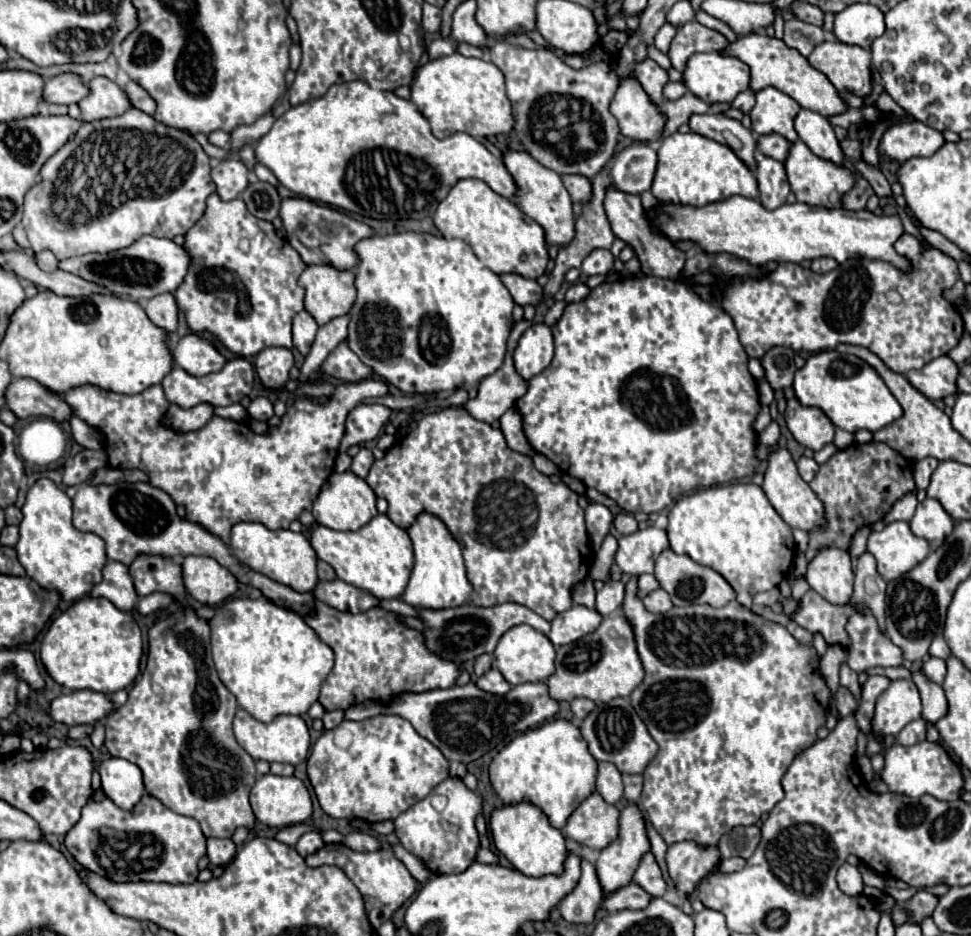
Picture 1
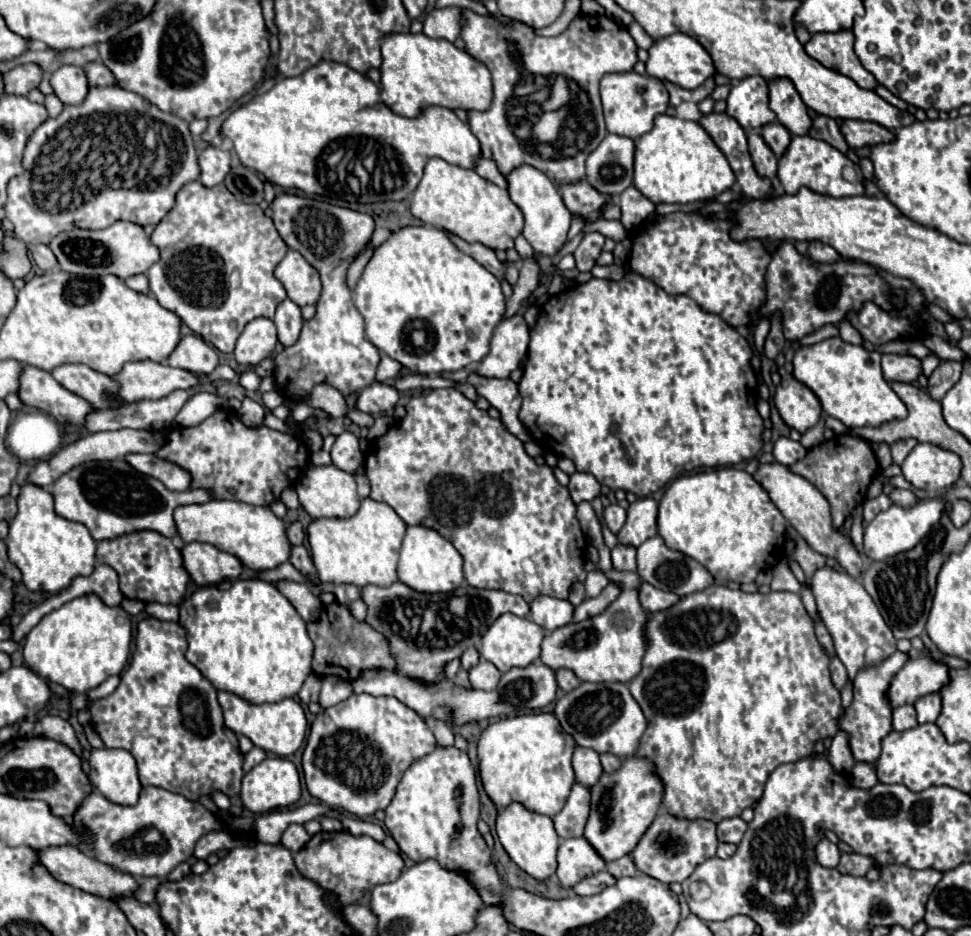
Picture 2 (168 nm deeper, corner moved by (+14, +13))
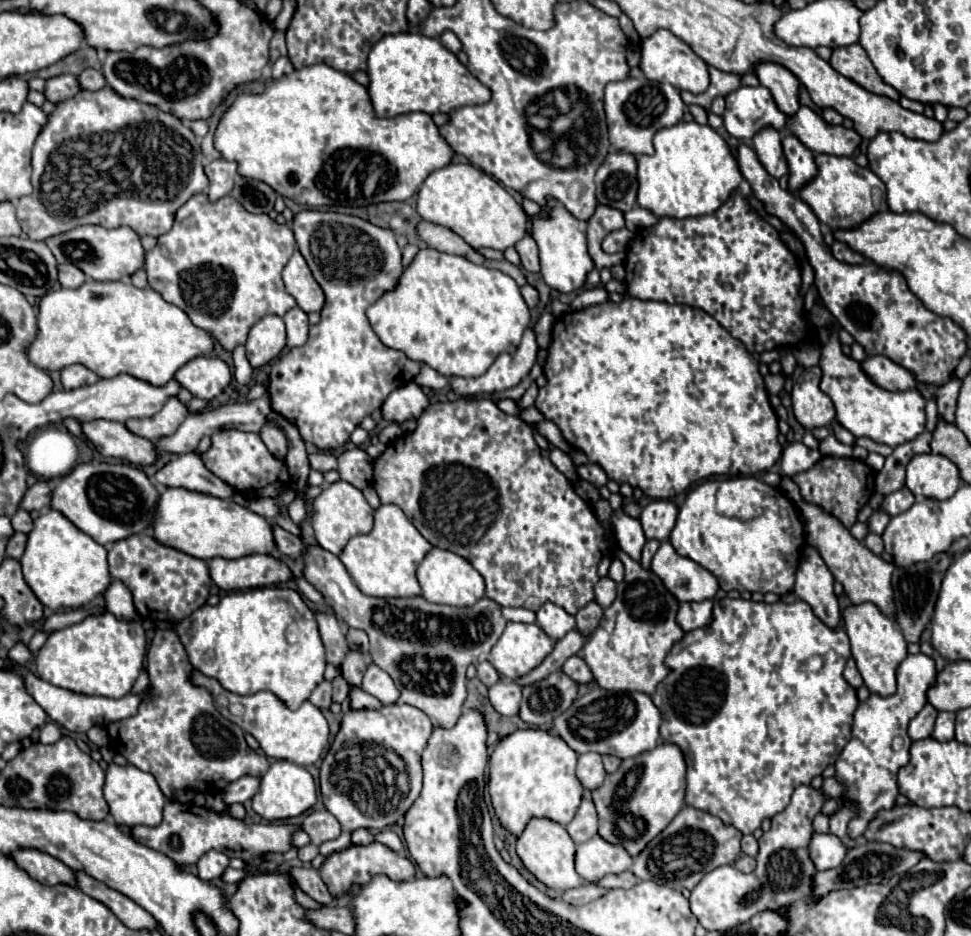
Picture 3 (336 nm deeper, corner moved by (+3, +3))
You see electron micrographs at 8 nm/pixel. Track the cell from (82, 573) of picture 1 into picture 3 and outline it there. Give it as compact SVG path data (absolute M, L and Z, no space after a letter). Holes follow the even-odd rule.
M47 510L33 520L33 530L27 536L25 554L21 558L23 576L43 606L57 608L79 608L89 604L95 596L101 596L111 584L107 568L107 550L97 544L91 536L71 524L61 512Z

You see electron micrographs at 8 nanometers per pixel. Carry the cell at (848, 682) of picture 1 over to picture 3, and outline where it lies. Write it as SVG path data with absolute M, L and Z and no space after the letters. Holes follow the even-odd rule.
M813 546L807 548L807 558L799 564L797 568L797 580L795 580L795 594L797 598L801 598L803 602L807 602L813 610L815 616L825 624L831 626L831 630L835 630L841 622L841 612L839 612L839 604L837 604L837 596L833 592L833 574L829 572L829 568L825 566L825 562L821 560L821 556L817 554L817 550Z

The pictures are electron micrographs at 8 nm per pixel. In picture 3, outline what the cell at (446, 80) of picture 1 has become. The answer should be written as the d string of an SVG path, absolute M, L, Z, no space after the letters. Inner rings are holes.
M419 32L387 34L369 52L369 94L379 118L395 118L411 112L455 112L463 106L487 104L491 90L483 86L461 62L449 52L439 38L427 38Z

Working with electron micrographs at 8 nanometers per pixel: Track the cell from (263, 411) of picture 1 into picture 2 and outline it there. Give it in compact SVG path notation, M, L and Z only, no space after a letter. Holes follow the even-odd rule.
M244 398L242 402L242 408L238 410L238 416L240 420L250 426L250 428L260 428L262 422L264 422L264 416L266 416L266 408L250 398Z

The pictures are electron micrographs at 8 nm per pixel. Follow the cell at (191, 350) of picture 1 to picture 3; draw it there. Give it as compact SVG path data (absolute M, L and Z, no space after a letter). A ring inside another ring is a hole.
M199 356L181 366L175 374L175 380L195 398L211 400L229 386L231 370L217 356Z

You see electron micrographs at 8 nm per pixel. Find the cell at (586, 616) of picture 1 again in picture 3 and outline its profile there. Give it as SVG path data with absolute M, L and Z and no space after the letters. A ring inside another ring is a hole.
M545 602L537 610L537 624L539 624L539 628L543 628L543 632L547 636L551 636L553 640L559 640L575 628L575 618L571 614L567 614L563 608L559 608L551 602Z

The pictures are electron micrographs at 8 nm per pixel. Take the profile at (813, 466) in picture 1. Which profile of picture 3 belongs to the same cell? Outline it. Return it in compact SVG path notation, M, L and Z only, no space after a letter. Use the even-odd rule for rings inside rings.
M793 442L785 448L785 452L781 456L781 472L787 476L795 476L795 474L805 472L811 466L815 466L815 462L819 458L821 458L819 450L807 448L803 442Z

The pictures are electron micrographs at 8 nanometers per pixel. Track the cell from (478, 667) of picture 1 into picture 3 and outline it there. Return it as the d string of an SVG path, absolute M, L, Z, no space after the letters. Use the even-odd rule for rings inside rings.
M483 660L483 662L477 664L477 678L479 678L485 686L491 686L491 684L497 682L499 674L497 674L497 670L495 670L487 660Z

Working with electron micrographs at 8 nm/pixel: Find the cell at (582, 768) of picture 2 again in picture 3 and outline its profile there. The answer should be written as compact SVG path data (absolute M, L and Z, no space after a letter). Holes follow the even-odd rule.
M591 752L591 754L581 754L579 756L579 762L577 762L577 778L579 782L589 788L589 790L597 790L603 780L605 780L607 772L603 768L603 762L601 762L601 756Z

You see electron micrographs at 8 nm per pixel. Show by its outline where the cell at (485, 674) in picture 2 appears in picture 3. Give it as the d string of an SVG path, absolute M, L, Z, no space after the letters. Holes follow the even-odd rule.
M499 678L493 686L489 686L489 702L503 716L515 716L519 712L521 702L521 686L513 680Z

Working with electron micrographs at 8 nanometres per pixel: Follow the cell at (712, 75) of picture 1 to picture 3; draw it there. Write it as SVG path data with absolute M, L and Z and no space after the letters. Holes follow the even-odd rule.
M657 30L653 36L643 40L641 46L641 70L645 78L653 82L667 82L679 90L687 90L691 94L701 94L709 88L709 70L707 64L687 46L681 38L675 38L669 30Z

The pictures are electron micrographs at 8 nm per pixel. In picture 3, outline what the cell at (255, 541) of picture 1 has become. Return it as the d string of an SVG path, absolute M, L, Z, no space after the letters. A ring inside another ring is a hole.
M165 488L159 506L157 506L157 516L153 522L153 536L171 548L177 548L185 554L191 554L201 560L211 560L215 556L221 558L243 558L251 554L275 554L275 542L271 542L271 520L231 502L231 500L221 500L215 496L199 494L199 492L189 492L183 488Z

